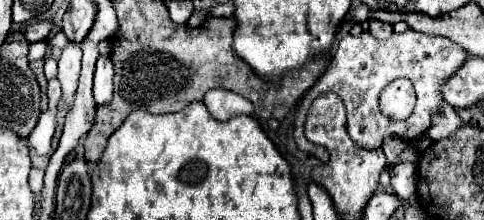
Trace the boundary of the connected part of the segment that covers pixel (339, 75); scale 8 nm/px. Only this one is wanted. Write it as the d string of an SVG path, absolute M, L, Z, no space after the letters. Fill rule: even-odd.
M407 29L403 33L393 33L389 39L375 39L369 31L363 31L359 37L347 35L339 41L335 57L331 59L325 73L315 81L315 85L301 99L301 105L295 113L295 131L293 131L295 143L301 151L311 153L323 163L329 159L325 147L307 141L303 135L303 125L305 125L305 115L309 111L309 105L313 103L313 99L317 99L327 91L333 91L343 99L347 109L347 133L357 147L379 149L383 147L383 139L393 135L405 141L409 139L415 141L423 137L423 133L427 133L427 129L431 127L431 117L437 115L441 111L441 105L445 103L441 95L443 83L447 83L459 71L459 67L465 65L465 61L467 61L467 51L459 43L453 43L447 37L427 35L413 29ZM399 77L411 79L417 93L417 107L405 121L391 121L389 117L383 117L379 109L379 95L391 81Z

